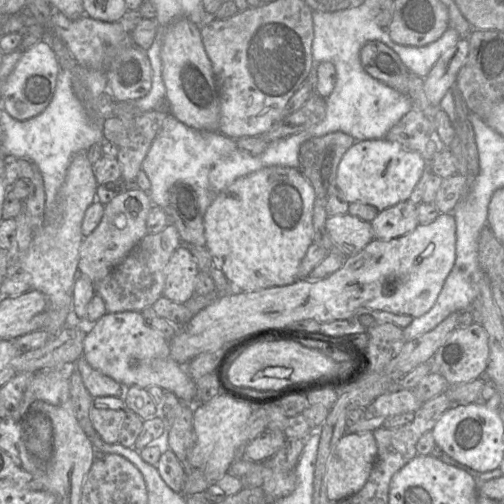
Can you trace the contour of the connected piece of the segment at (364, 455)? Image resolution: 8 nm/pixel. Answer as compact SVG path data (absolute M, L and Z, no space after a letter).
M372 432L346 433L337 443L327 465L326 494L330 502L338 502L358 493L366 484L378 453Z

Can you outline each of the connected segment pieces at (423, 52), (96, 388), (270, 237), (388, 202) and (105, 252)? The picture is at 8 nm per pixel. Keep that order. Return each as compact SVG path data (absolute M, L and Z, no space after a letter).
M449 27L437 41L426 46L399 45L389 38L389 48L398 54L411 72L425 78L440 56L459 40L458 32Z
M83 356L76 360L75 366L81 374L85 387L93 398L100 396L123 398L125 387L92 368Z
M268 166L236 179L223 189L203 215L206 247L232 287L243 292L293 284L309 246L314 242L314 188L298 168Z
M385 138L356 141L343 155L337 170L337 186L349 203L362 203L383 211L400 202L409 200L410 195L429 164L418 152L408 150L400 143Z
M131 189L118 193L104 205L104 213L95 230L84 237L79 251L79 275L89 278L94 284L104 279L132 249L148 234L146 221L153 203L140 189Z

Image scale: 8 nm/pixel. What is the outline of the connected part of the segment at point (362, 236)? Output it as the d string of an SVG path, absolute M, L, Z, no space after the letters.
M350 214L328 217L326 229L347 257L358 254L375 239L371 224Z

